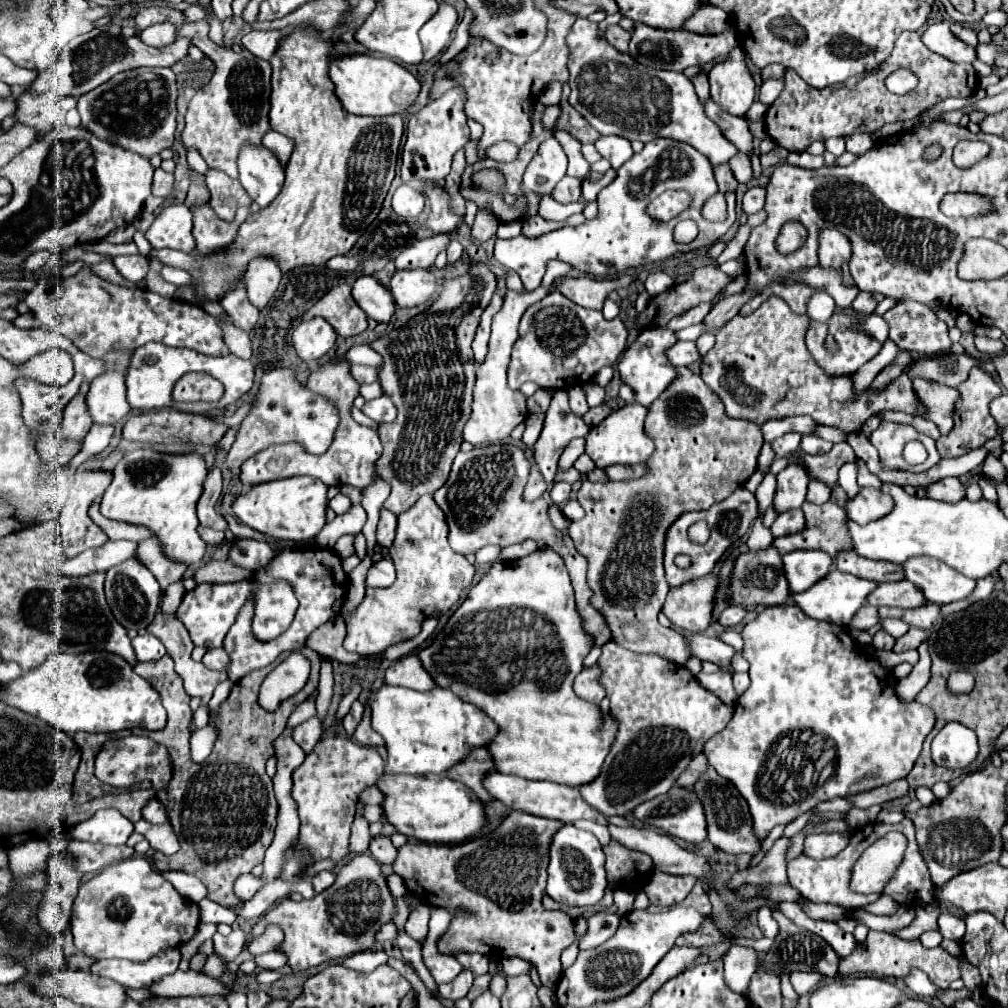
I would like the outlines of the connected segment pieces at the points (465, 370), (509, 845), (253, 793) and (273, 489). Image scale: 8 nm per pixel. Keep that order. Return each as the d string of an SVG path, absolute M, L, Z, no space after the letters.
M473 262L471 270L465 276L447 280L443 284L443 292L437 296L429 310L421 312L405 326L395 328L369 344L383 358L377 368L381 390L391 398L397 408L397 418L391 424L379 424L377 428L379 438L383 442L383 454L379 458L379 476L391 486L391 496L385 500L385 508L393 514L409 510L423 494L433 494L449 478L453 458L457 456L459 446L463 442L463 426L471 416L475 384L475 360L471 343L479 326L479 316L491 302L493 292L495 274L487 264Z
M511 812L501 826L477 840L469 840L463 844L427 844L427 842L407 842L397 848L397 858L393 862L393 870L405 880L409 892L425 904L431 906L447 906L449 910L457 910L465 906L469 914L457 914L447 930L447 934L439 940L439 950L445 954L453 952L479 952L489 958L523 958L535 964L541 984L555 986L561 978L561 952L575 942L575 922L565 912L545 910L541 904L541 896L545 892L547 882L547 850L551 844L551 834L559 830L563 822L547 820L539 816L531 816L525 812Z
M313 650L307 652L307 658L311 664L307 686L303 686L303 690L297 692L289 702L285 702L277 712L267 712L257 702L261 682L265 680L269 670L255 670L235 682L229 698L223 702L223 714L219 722L221 734L215 742L213 754L199 764L189 756L189 696L183 688L183 680L173 670L171 656L167 654L157 662L139 662L133 666L133 670L139 676L147 678L155 688L167 688L163 690L163 706L169 714L167 726L163 730L149 732L139 728L135 730L135 734L147 736L167 746L175 764L173 780L163 792L157 792L157 798L167 810L169 822L179 836L181 850L173 856L153 856L153 866L159 872L183 870L195 874L207 886L207 898L217 904L241 904L241 900L237 900L237 896L233 894L233 882L239 874L251 872L257 864L263 862L263 854L273 840L277 800L273 794L273 782L265 774L265 762L269 756L273 756L273 740L283 732L289 714L317 688L321 658Z
M291 476L283 480L271 480L251 486L247 492L239 494L233 502L235 516L259 530L265 536L277 540L311 540L325 526L325 506L327 506L327 486L311 476Z

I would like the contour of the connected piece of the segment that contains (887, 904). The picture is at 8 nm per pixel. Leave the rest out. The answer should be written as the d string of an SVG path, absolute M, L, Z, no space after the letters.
M881 896L877 902L863 906L863 908L857 908L857 910L865 910L869 914L893 914L897 908L899 908L897 902L891 902L887 896Z

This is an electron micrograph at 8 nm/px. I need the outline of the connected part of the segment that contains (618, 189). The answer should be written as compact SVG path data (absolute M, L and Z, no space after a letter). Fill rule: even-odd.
M655 138L645 144L645 148L639 154L633 154L619 170L617 178L605 186L597 196L597 218L595 222L585 222L581 226L565 226L553 232L547 232L537 238L527 236L515 236L509 240L497 240L495 242L495 258L515 270L525 290L535 290L541 286L541 278L547 270L549 260L559 260L569 263L573 268L583 274L593 276L611 276L617 272L623 272L627 268L643 266L647 262L659 262L675 252L693 252L705 246L715 244L721 240L721 236L729 230L729 226L735 222L735 194L725 192L727 200L727 218L723 222L709 222L701 216L703 204L719 192L717 182L713 178L713 166L711 162L697 152L693 146L685 142L677 142L671 138ZM665 190L689 190L695 196L693 208L685 210L677 218L669 222L661 222L659 228L651 228L651 216L647 214L647 204L651 198L659 196ZM681 220L695 220L699 226L699 236L689 244L677 244L673 240L673 228Z

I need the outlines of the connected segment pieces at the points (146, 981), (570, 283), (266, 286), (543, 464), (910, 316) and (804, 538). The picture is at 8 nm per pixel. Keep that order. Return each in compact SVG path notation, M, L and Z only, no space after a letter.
M167 948L145 962L131 960L99 960L91 966L91 974L111 978L127 988L149 988L157 980L175 974L181 962L181 948Z
M587 276L555 278L555 286L563 296L567 296L569 300L573 300L575 304L579 304L583 308L595 308L595 310L601 310L609 292L621 288L623 283L620 278L603 280L587 278Z
M257 256L249 262L247 272L245 272L245 282L247 282L247 292L251 302L261 310L267 306L271 296L275 294L279 280L283 272L279 270L275 258L269 256Z
M557 390L547 410L543 432L535 444L535 460L549 484L553 484L555 480L557 460L563 454L565 446L573 438L587 436L587 432L589 432L589 426L583 422L583 418L573 414L569 408L567 390Z
M897 302L891 310L883 314L885 322L889 324L889 338L899 346L909 352L917 352L921 358L933 358L933 356L943 356L951 352L951 340L947 336L947 326L941 322L927 306L921 302Z
M805 502L803 512L807 522L803 532L773 540L773 546L781 554L795 550L823 550L837 556L841 550L853 550L847 530L847 514L837 504L827 502L823 506L811 506Z

